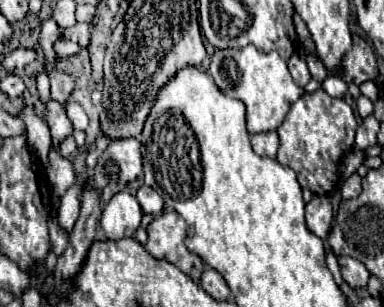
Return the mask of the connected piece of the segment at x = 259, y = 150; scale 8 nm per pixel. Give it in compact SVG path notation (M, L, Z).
M276 132L252 134L250 140L252 140L252 148L254 148L256 154L276 158L276 150L278 150L278 134Z

